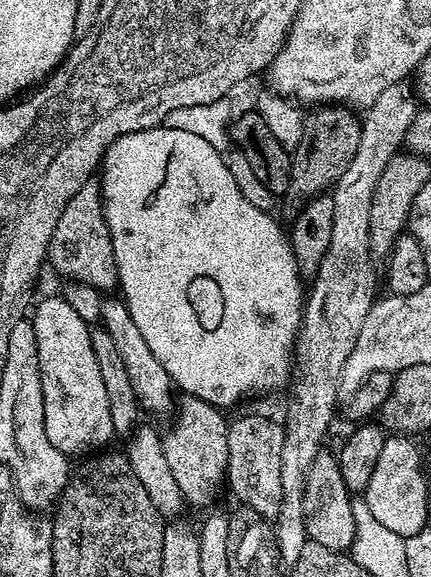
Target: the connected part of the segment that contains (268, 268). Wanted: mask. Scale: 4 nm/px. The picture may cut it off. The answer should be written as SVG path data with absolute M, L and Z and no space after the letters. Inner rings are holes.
M167 126L138 130L119 136L104 151L98 183L100 194L104 197L104 213L114 246L119 295L130 310L130 318L134 318L138 325L146 346L150 346L150 354L162 362L162 370L170 374L173 385L181 393L202 398L202 402L210 402L221 410L228 410L231 404L238 403L251 392L272 392L284 383L287 385L294 372L296 338L300 335L300 320L304 317L306 288L300 285L302 277L292 253L291 239L285 229L284 232L280 229L272 212L258 210L258 206L252 205L242 190L238 190L238 182L234 182L234 174L230 174L228 161L221 149L210 146L210 142L198 138L198 134L189 134L187 130L174 130Z

